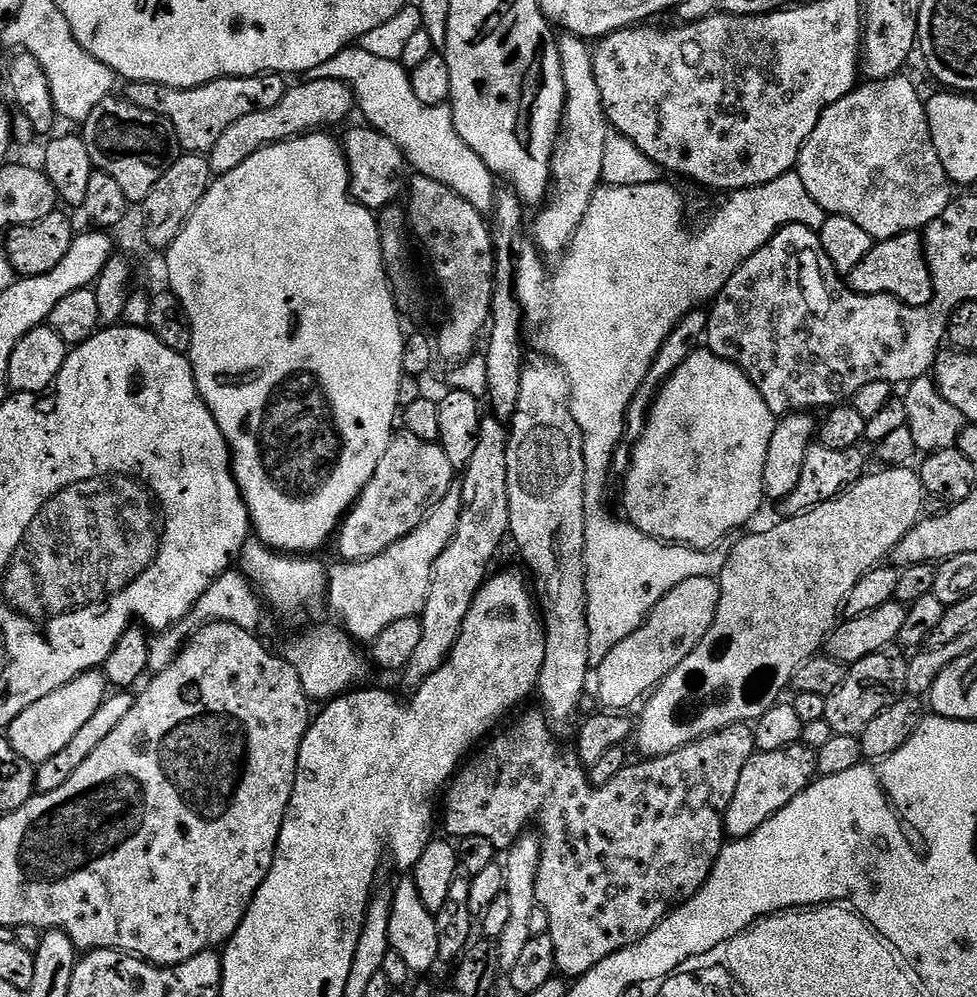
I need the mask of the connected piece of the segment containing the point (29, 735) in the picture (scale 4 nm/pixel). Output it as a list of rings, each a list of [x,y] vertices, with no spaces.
[[[92,669],[60,687],[46,698],[32,703],[6,729],[6,735],[14,750],[34,766],[48,761],[86,726],[88,719],[100,707],[108,695],[107,677],[103,671]]]

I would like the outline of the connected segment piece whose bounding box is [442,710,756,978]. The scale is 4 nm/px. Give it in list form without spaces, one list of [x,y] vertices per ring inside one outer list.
[[[540,710],[523,712],[519,713],[521,716],[505,732],[497,731],[452,777],[442,796],[442,828],[444,824],[445,830],[449,832],[445,833],[449,837],[477,836],[478,838],[486,838],[497,850],[507,850],[512,847],[515,840],[524,835],[526,829],[531,825],[528,823],[535,816],[540,819],[538,832],[542,842],[542,858],[536,875],[536,903],[539,908],[546,910],[547,936],[554,942],[554,962],[557,973],[564,978],[569,978],[568,976],[579,978],[585,976],[590,970],[594,970],[594,966],[598,966],[598,962],[610,958],[610,954],[618,954],[618,950],[622,950],[626,946],[634,946],[639,940],[646,938],[646,934],[650,934],[650,930],[658,927],[668,917],[668,913],[672,909],[677,908],[680,904],[685,904],[694,894],[698,894],[698,890],[712,872],[718,854],[724,849],[726,833],[723,813],[730,806],[730,798],[734,798],[734,790],[738,787],[738,778],[742,778],[742,766],[746,766],[746,762],[756,751],[756,738],[753,729],[748,724],[731,724],[714,734],[698,738],[665,756],[644,758],[639,761],[641,764],[629,763],[628,767],[622,770],[622,774],[610,778],[610,782],[606,782],[606,786],[596,786],[588,780],[588,773],[582,767],[580,758],[575,751],[568,750],[565,756],[559,756],[556,753],[556,740],[552,737],[554,728],[547,715]]]

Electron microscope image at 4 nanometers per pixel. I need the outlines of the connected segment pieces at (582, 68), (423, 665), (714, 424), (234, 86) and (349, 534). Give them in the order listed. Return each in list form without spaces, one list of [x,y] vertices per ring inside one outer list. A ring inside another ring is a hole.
[[[561,35],[557,41],[562,62],[564,84],[564,122],[562,143],[556,147],[552,160],[553,183],[551,194],[536,216],[535,247],[545,257],[567,252],[586,210],[590,198],[601,185],[602,163],[606,136],[610,131],[598,82],[594,76],[592,52],[589,45],[576,36]]]
[[[488,414],[481,419],[478,430],[478,446],[474,450],[474,458],[470,458],[467,468],[463,469],[464,484],[460,488],[462,494],[462,514],[458,520],[458,530],[454,538],[442,554],[438,554],[438,562],[434,562],[430,594],[426,598],[424,611],[418,619],[422,622],[422,639],[414,649],[410,662],[402,670],[402,677],[409,684],[409,689],[415,690],[430,674],[437,672],[448,660],[452,648],[462,634],[462,622],[466,622],[466,614],[480,592],[480,587],[490,575],[488,567],[500,548],[500,543],[509,535],[508,523],[510,522],[510,502],[508,501],[508,475],[506,474],[506,450],[508,449],[509,429],[495,416]]]
[[[697,350],[670,374],[670,378],[660,387],[660,393],[656,401],[652,403],[652,409],[648,415],[646,426],[642,430],[639,440],[631,445],[632,460],[628,464],[628,472],[622,478],[624,484],[624,512],[627,523],[633,524],[642,534],[652,536],[656,540],[663,540],[665,544],[683,544],[685,548],[703,548],[711,550],[731,532],[739,533],[743,524],[748,524],[760,512],[760,507],[766,504],[764,494],[764,475],[766,474],[766,450],[770,450],[770,438],[774,438],[774,430],[778,423],[777,416],[772,413],[770,406],[758,394],[758,390],[746,378],[746,374],[740,368],[736,368],[728,360],[723,360],[707,350]]]
[[[280,74],[262,76],[228,76],[224,80],[215,80],[197,88],[167,88],[161,84],[127,85],[127,100],[136,108],[168,120],[178,134],[181,149],[188,154],[207,154],[212,151],[214,142],[226,134],[229,126],[234,126],[238,118],[254,114],[258,110],[270,110],[278,106],[287,94],[289,85],[284,84],[285,77]]]
[[[405,431],[393,435],[386,454],[382,454],[378,462],[378,470],[374,470],[374,478],[370,478],[366,490],[362,490],[340,522],[334,537],[339,559],[344,562],[369,560],[382,554],[382,550],[390,550],[394,542],[406,538],[428,517],[430,510],[446,498],[454,486],[452,476],[450,458],[446,458],[439,443],[431,444]]]

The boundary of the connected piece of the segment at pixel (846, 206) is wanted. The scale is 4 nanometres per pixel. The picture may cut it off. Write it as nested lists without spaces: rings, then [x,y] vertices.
[[[904,74],[891,76],[853,88],[846,98],[834,102],[834,106],[827,108],[822,118],[818,118],[814,134],[810,134],[800,151],[798,171],[810,198],[814,198],[825,213],[858,222],[858,226],[862,226],[862,230],[866,230],[876,242],[927,229],[928,224],[934,222],[934,218],[938,218],[954,199],[954,185],[948,179],[930,138],[925,97],[920,97],[919,90],[906,77]]]

